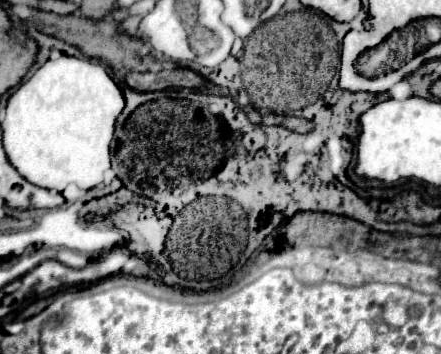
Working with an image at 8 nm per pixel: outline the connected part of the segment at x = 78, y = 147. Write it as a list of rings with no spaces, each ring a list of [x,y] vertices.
[[[61,53],[27,75],[5,105],[3,145],[9,163],[31,183],[65,191],[69,185],[91,189],[111,169],[109,143],[115,121],[125,107],[117,83],[103,65]]]

